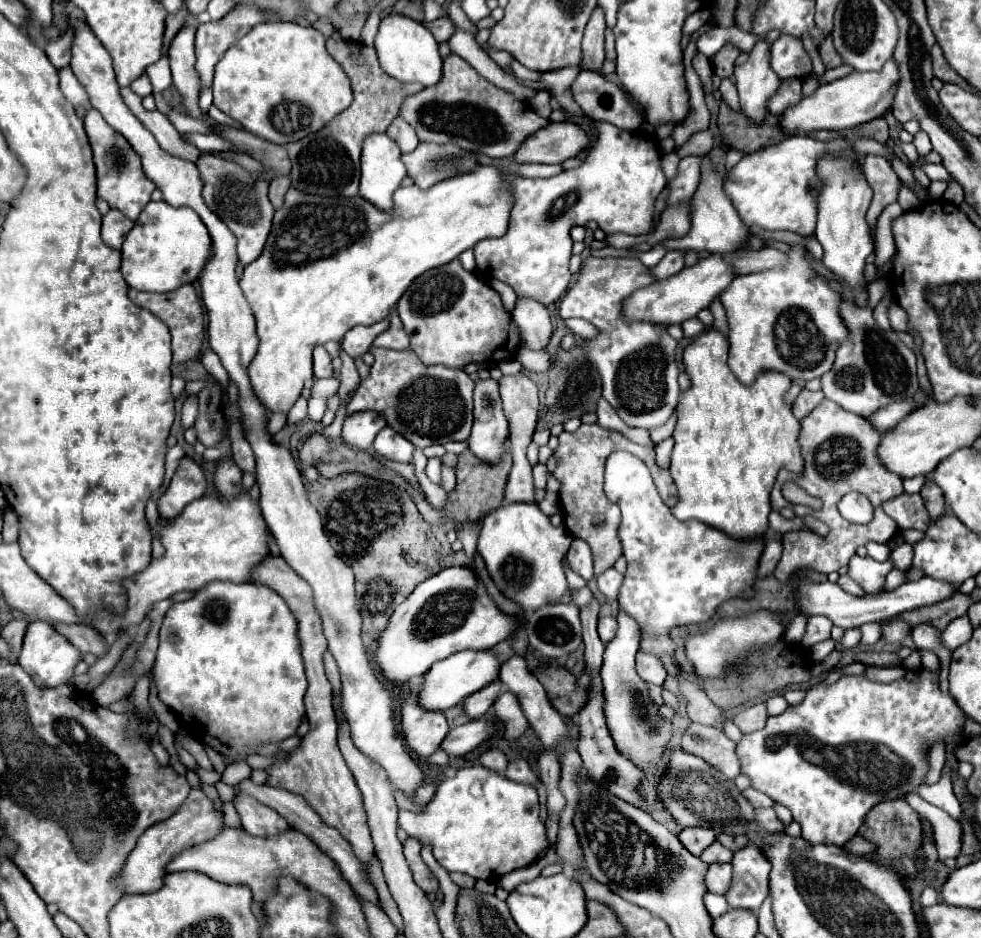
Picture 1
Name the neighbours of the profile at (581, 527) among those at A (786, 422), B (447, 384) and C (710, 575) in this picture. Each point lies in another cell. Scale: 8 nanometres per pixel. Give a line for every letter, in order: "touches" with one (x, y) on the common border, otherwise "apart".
A: touches (675, 485)
B: apart
C: touches (615, 502)

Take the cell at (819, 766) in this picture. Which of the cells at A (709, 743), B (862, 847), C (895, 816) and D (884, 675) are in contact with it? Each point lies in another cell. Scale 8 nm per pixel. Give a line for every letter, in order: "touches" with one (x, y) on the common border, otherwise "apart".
A: touches (738, 758)
B: touches (850, 839)
C: touches (875, 806)
D: touches (883, 682)

